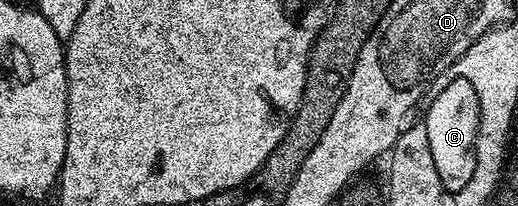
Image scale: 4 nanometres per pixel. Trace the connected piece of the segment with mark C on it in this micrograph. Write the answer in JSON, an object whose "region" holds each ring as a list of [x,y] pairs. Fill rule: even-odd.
{"region":[[[467,81],[444,82],[440,86],[442,89],[433,97],[430,105],[425,105],[423,112],[429,116],[429,139],[433,147],[435,161],[431,161],[439,185],[447,185],[449,189],[459,189],[467,183],[473,171],[473,149],[475,149],[475,135],[477,135],[477,101],[473,95],[473,89]]]}

